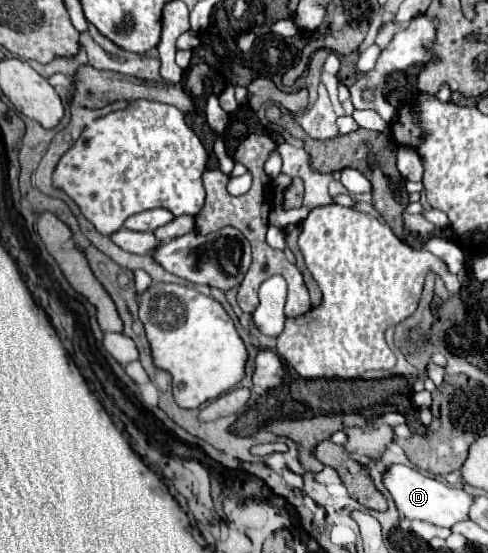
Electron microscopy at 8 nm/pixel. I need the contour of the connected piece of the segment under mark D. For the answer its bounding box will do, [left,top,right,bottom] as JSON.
[381,464,471,528]

